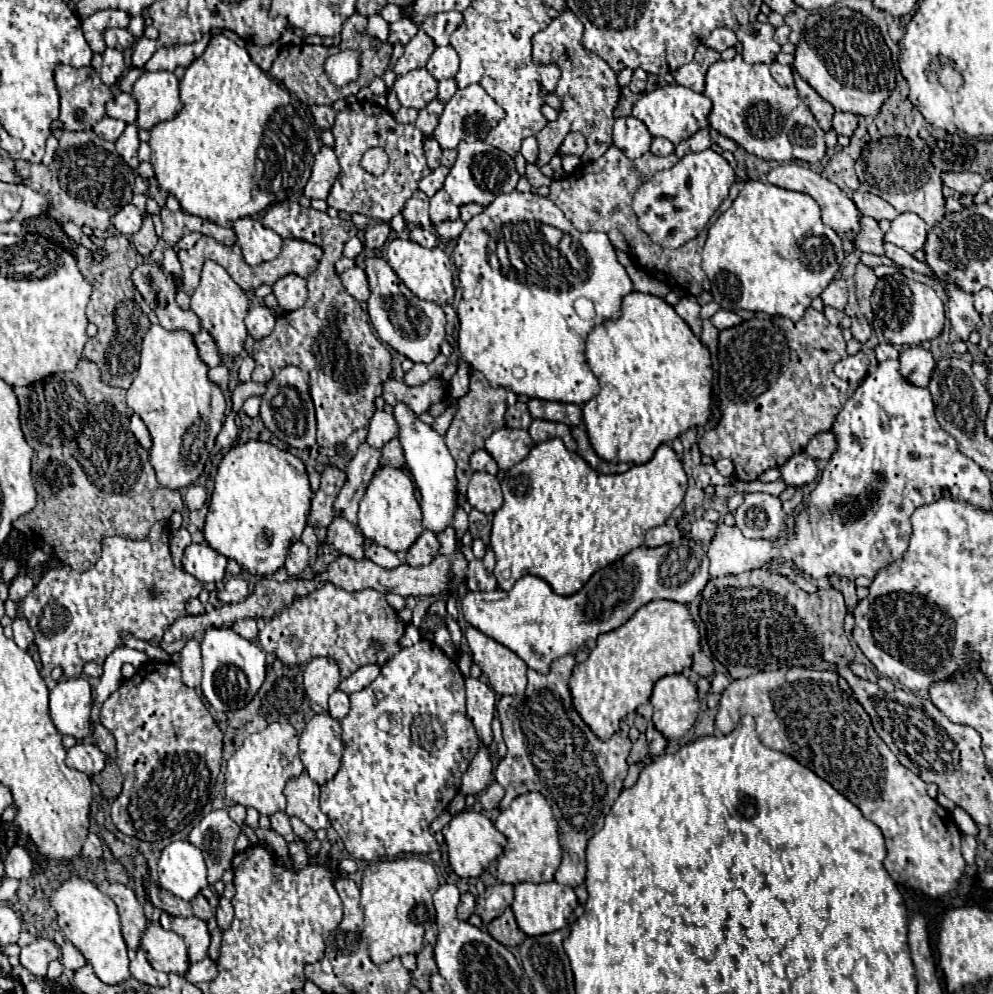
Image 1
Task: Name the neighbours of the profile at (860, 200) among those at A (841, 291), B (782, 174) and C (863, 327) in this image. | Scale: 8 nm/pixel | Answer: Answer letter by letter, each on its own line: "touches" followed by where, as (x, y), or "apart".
A: apart
B: touches (855, 204)
C: apart

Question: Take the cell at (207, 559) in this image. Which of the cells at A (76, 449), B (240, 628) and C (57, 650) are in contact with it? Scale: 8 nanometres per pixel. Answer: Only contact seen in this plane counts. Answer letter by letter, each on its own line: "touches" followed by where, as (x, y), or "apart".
A: apart
B: apart
C: touches (192, 575)

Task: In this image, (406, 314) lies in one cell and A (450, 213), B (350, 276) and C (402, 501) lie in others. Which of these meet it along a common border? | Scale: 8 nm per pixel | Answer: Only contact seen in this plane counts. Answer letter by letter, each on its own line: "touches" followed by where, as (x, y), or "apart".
A: apart
B: touches (368, 286)
C: apart

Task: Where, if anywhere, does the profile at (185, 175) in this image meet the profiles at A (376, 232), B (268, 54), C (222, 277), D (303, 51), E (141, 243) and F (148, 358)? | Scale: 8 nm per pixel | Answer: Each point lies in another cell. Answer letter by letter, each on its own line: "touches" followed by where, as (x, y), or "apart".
A: apart
B: touches (254, 61)
C: apart
D: touches (287, 90)
E: apart
F: apart

